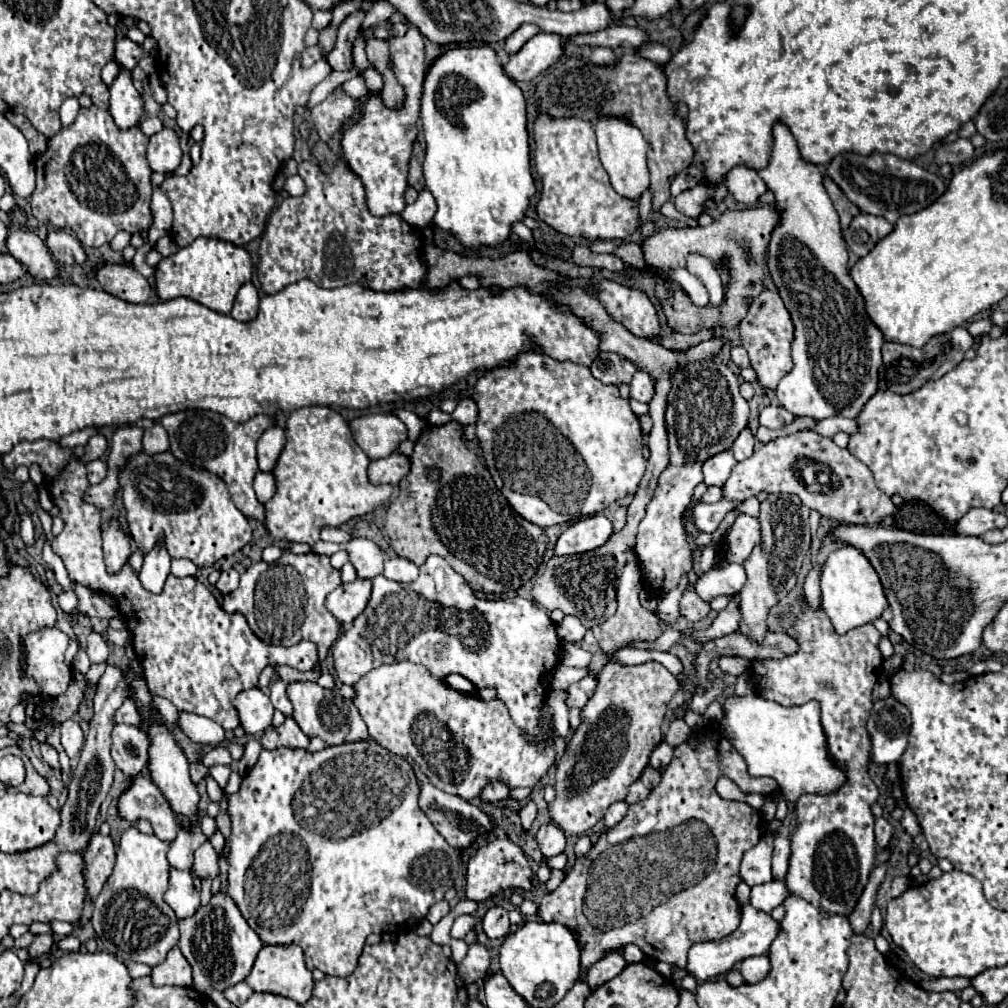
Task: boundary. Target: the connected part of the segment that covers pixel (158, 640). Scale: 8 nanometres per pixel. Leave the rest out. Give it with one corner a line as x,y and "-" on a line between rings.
24,440
22,444
16,444
2,458
2,464
10,472
14,472
16,466
22,466
22,464
24,466
38,464
42,468
44,486
46,486
48,494
52,496
52,502
60,508
60,518
64,520
64,530
52,538
54,554
58,554
64,560
64,566
66,566
72,582
78,582
98,594
110,594
114,598
114,602
118,606
118,614
132,636
132,646
134,646
136,658
144,670
150,690
156,696
168,698
180,712
206,716
206,718
212,718
214,722
218,722
224,730
234,730
236,726
240,726
240,718
238,718
238,712
236,712
232,700
236,698
238,692
254,688
258,684
260,672
266,666
288,664
296,670
314,670
318,666
318,648
314,642
300,640
298,644
292,644
290,648
282,648
282,646
266,644
264,640
258,640
258,636
254,636
254,632
246,624
246,618
240,612
228,614
218,604
216,596
202,582
198,582
194,576
186,576
186,578
168,576
164,590
160,594
154,594
154,592
146,592
146,588
142,588
138,572
130,566
130,562
126,562
122,566
122,572
116,572
116,574
106,572
106,564
102,558
102,546
100,546
100,512
92,504
84,502
84,498
82,498
90,484
86,478
86,466
80,458
74,456
72,448
62,448
58,442
52,442
52,440
36,440
36,442

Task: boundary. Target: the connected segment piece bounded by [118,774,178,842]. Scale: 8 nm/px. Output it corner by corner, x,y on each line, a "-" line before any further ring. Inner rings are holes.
144,774
130,778
130,786
118,796
118,818
128,822
150,820
154,834
168,842
172,842
178,832
172,808
156,784

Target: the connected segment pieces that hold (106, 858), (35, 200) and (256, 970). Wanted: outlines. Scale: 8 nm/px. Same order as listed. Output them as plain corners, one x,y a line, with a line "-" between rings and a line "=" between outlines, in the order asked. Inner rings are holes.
94,834
82,860
86,860
86,872
82,872
86,876
86,898
94,900
116,862
116,848
112,838
=
96,106
80,108
78,118
72,126
62,128
54,138
48,140
48,150
36,160
36,190
30,198
32,202
32,214
40,222
52,222
56,228
70,228
82,246
102,246
108,244
116,232
124,230
128,232
130,226
138,226
140,230
148,230
152,224
150,214
150,174
152,168
146,160
146,144
148,136
142,134
140,126
134,126
126,132
122,132
110,112
102,112
=
264,944
256,956
252,972
246,976
246,982
250,984
250,988
254,992
280,994
280,996
296,1000
298,1004
306,1004
310,1000
312,986
314,986
312,972
306,968
304,952
302,952
302,948
298,948
298,944
286,944
286,946

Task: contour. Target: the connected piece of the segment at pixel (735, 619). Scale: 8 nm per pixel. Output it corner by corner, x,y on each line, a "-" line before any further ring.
740,592
734,594
734,600
730,600
730,604
716,616
716,620
712,622
710,628
692,630
692,632
688,632
688,638
694,638
698,642
708,642
708,640
716,640
720,636
736,632
740,628
740,620
742,620
738,596
740,596

